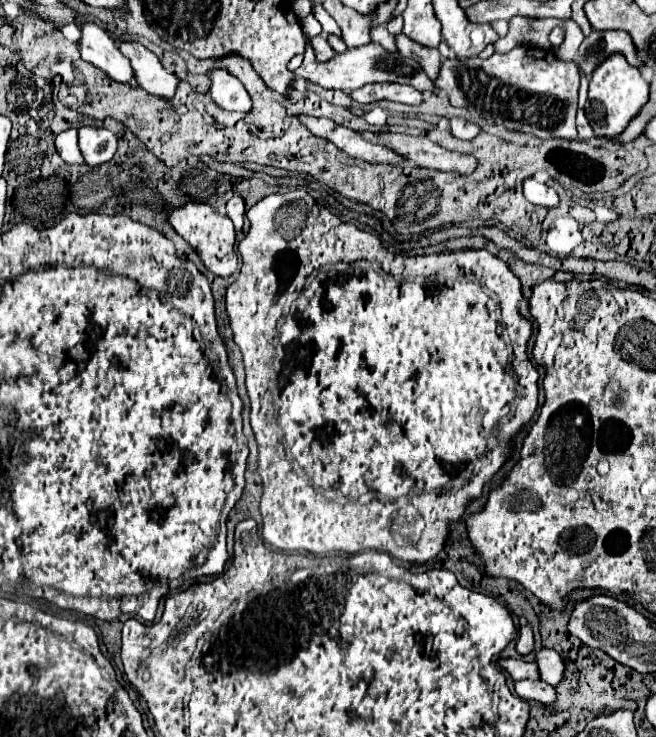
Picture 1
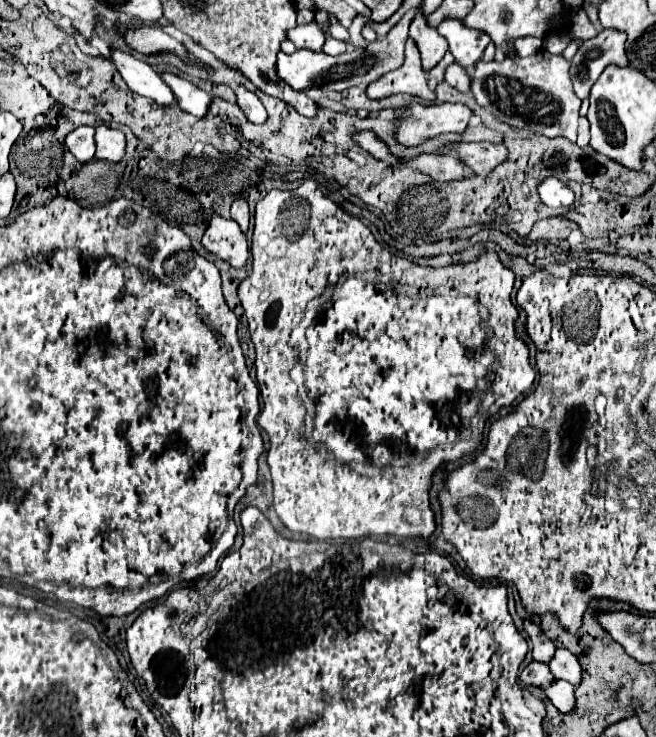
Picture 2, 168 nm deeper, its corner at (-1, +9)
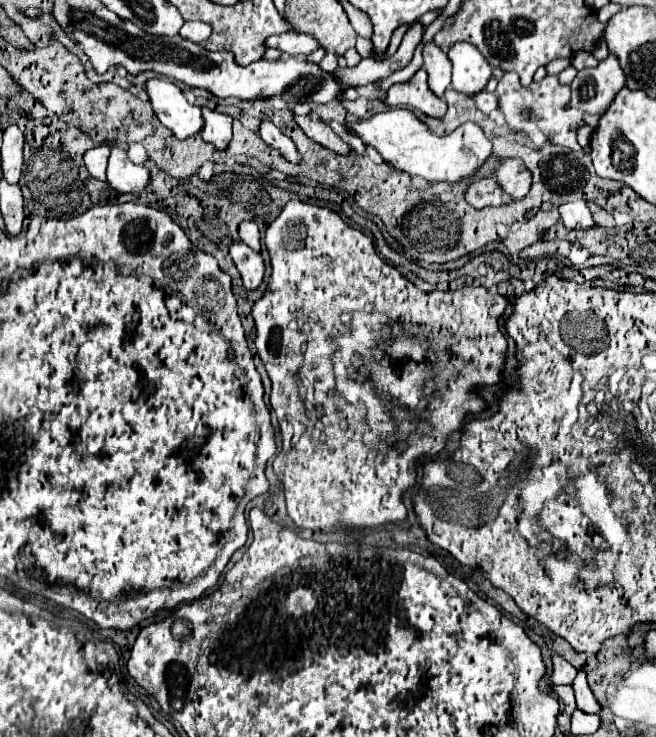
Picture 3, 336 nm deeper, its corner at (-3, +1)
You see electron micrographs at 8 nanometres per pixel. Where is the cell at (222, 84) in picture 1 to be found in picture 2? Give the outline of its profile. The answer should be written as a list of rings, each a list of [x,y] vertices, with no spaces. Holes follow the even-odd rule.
[[[236,85],[234,93],[236,93],[238,107],[244,111],[244,115],[252,123],[264,123],[266,121],[266,109],[264,109],[264,105],[260,103],[260,99],[252,91],[248,91],[244,85]]]

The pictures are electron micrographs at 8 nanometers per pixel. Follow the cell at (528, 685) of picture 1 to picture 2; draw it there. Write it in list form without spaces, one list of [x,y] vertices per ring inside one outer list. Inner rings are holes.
[[[552,681],[546,685],[540,685],[544,695],[554,703],[554,707],[562,713],[568,713],[574,707],[574,685],[566,681]]]

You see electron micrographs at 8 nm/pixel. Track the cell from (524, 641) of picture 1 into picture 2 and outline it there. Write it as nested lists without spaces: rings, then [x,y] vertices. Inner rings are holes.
[[[526,619],[526,621],[524,621],[524,631],[528,633],[528,637],[530,637],[530,641],[532,641],[532,657],[534,657],[536,661],[548,663],[550,657],[554,655],[556,645],[544,635],[544,631],[542,631],[532,619]]]

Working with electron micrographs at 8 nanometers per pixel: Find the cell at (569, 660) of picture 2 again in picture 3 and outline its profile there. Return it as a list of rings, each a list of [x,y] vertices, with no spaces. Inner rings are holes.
[[[580,671],[574,679],[574,693],[576,693],[576,703],[578,703],[578,709],[584,711],[584,713],[600,713],[602,711],[602,705],[598,703],[598,699],[594,697],[588,681],[586,681],[586,673]]]

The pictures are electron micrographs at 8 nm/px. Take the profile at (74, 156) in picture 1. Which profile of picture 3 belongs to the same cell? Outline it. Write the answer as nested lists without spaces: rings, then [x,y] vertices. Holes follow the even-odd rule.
[[[98,145],[94,149],[90,149],[86,155],[84,155],[84,163],[90,171],[90,175],[94,179],[100,179],[100,181],[106,181],[106,165],[108,165],[108,155],[110,155],[110,145]]]

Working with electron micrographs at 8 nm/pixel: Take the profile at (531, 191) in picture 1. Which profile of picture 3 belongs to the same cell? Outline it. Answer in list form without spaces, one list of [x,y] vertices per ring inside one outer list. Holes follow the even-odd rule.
[[[572,201],[560,205],[560,215],[566,225],[566,229],[592,229],[596,227],[596,221],[592,219],[592,213],[586,205],[586,201]]]

